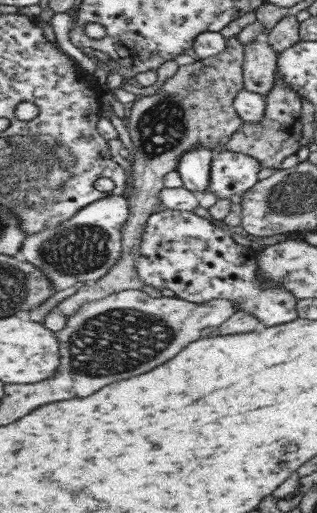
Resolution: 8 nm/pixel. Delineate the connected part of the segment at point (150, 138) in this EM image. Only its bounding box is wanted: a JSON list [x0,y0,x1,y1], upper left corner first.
[55,34,245,319]

